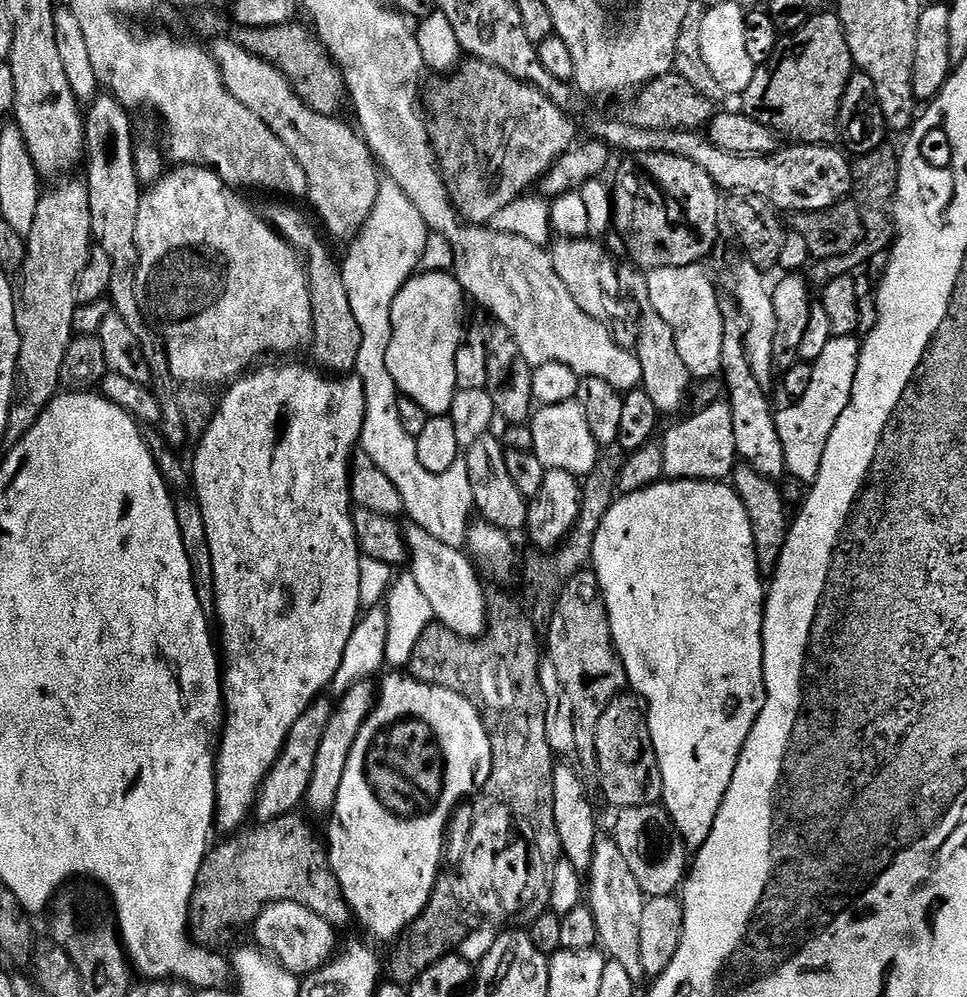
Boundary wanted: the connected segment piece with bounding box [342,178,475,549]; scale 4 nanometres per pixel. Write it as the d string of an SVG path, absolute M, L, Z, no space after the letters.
M381 179L378 196L370 218L366 218L359 236L348 257L342 260L342 271L346 282L346 294L350 297L350 306L362 330L361 345L358 346L358 362L355 375L359 376L366 398L366 418L362 426L359 447L398 486L398 494L404 503L407 519L422 526L426 534L434 534L438 542L458 549L465 547L470 521L474 516L474 491L470 488L467 462L464 458L457 460L455 469L446 474L430 474L422 470L418 462L416 438L402 430L398 422L396 402L398 393L394 378L386 366L386 350L390 350L392 337L392 307L398 290L412 276L417 275L419 260L426 249L429 235L426 222L418 208L406 198L406 194L393 180Z

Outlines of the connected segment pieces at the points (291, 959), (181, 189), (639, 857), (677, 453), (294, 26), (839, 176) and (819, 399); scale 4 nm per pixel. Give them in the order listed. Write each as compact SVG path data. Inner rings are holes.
M294 902L269 904L260 912L260 917L257 918L255 924L251 925L251 932L253 938L256 939L253 940L255 947L265 954L271 954L276 963L282 965L286 971L293 972L297 978L303 978L312 972L317 972L338 952L338 947L336 948L337 929L333 924L326 922L326 918L318 918L318 914L314 914L314 910L306 910L306 906L298 906Z
M176 166L167 174L160 177L141 195L138 210L138 246L140 247L140 261L136 271L136 293L138 306L142 310L145 320L152 326L153 332L160 337L168 355L168 370L171 379L181 380L184 386L210 386L221 384L227 386L233 380L239 380L257 363L259 356L267 352L277 352L277 357L284 358L287 352L296 352L300 347L311 345L314 330L314 314L310 306L310 286L306 265L299 252L290 247L275 230L271 223L264 220L246 204L239 191L233 190L216 172L203 166Z
M647 804L625 808L617 816L620 817L616 820L614 833L616 845L626 857L626 863L632 867L634 878L638 878L638 886L644 891L645 897L673 895L686 879L690 852L678 830L672 827L668 811L660 804Z
M721 398L710 406L696 410L689 420L676 424L660 444L664 475L669 480L727 481L738 463L734 446L734 418L730 418L727 399Z
M289 22L282 26L266 26L265 28L237 27L234 39L250 54L262 58L272 64L290 82L290 86L318 114L339 117L340 107L346 104L344 76L336 65L332 55L324 49L320 37L307 23ZM308 27L308 28L307 28Z
M592 116L588 120L588 132L592 135L589 137L608 145L609 149L616 151L617 148L623 154L670 154L686 158L686 162L702 166L717 189L725 193L740 191L740 194L760 196L781 213L821 212L839 204L853 191L852 164L849 157L836 146L796 142L781 147L779 152L769 156L739 156L718 150L718 146L714 146L700 130L650 130L624 120L603 120L600 116Z
M855 335L833 336L830 342L826 342L826 350L811 365L813 378L810 380L810 388L798 401L789 403L789 408L784 408L775 413L778 426L778 438L782 438L782 450L786 450L787 475L805 482L814 482L818 478L818 470L822 466L822 454L826 450L826 442L830 434L834 434L834 426L838 426L838 418L846 410L846 406L852 397L854 382L860 365L861 341Z

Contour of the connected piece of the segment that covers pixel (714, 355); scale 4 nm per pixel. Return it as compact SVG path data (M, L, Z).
M691 264L685 268L654 268L647 273L648 304L670 326L674 342L686 370L697 381L715 377L721 371L724 319L720 313L721 297L716 296L712 280L703 272L703 267Z

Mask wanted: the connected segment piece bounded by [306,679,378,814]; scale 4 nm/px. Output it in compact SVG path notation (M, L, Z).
M371 679L358 681L347 693L339 697L332 709L332 717L322 734L322 742L318 742L318 754L314 758L314 772L310 778L306 808L312 812L331 813L338 798L338 786L342 786L342 774L346 774L346 762L350 762L350 749L354 746L354 738L358 738L358 730L366 722L378 699L378 688Z

